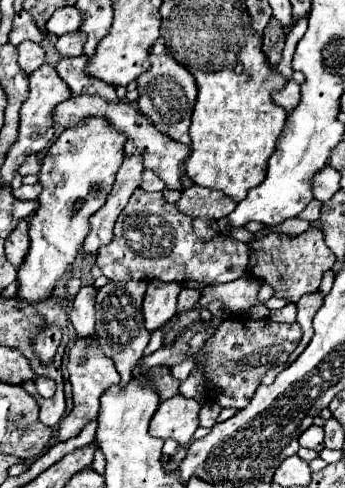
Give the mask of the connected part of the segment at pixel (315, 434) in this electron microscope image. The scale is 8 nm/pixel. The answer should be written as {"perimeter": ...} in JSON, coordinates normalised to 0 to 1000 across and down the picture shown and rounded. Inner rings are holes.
{"perimeter":[[[899,873],[899,881],[887,881],[870,898],[870,914],[875,918],[904,918],[916,926],[928,926],[939,918],[939,877],[928,873]]]}

